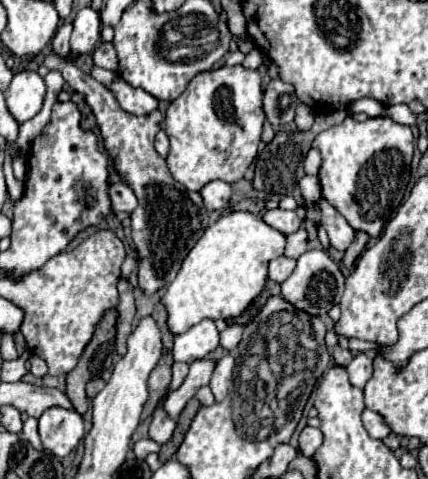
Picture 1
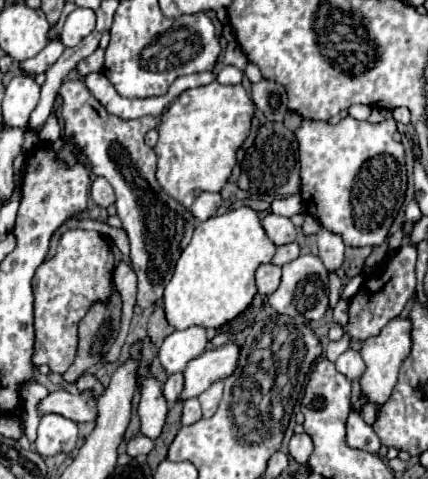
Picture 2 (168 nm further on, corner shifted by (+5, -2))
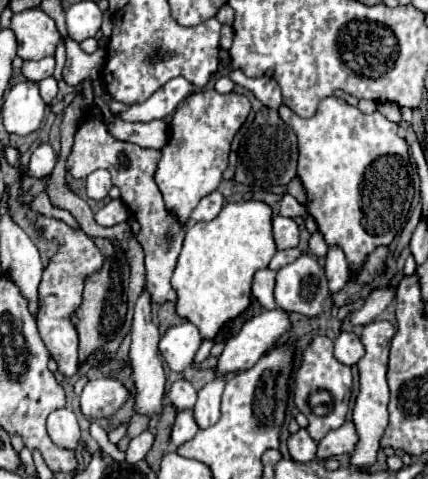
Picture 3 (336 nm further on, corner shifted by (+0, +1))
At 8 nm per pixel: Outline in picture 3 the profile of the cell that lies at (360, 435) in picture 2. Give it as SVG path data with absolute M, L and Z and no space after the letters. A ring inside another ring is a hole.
M347 420L339 430L329 432L319 442L317 456L319 458L329 458L329 456L337 456L337 454L351 454L355 450L357 442L359 442L359 436L355 432L355 424L351 420Z

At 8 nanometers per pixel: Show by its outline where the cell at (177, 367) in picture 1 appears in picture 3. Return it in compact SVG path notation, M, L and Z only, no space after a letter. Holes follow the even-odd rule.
M181 378L181 380L173 382L173 386L167 392L167 398L173 402L173 406L177 410L187 410L187 408L193 408L195 406L197 390L191 386L189 380Z

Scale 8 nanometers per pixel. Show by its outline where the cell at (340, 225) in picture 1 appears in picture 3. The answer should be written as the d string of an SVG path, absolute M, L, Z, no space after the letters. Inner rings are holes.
M333 244L327 250L325 256L325 274L329 278L329 290L339 292L343 284L349 280L349 264L347 258L343 256L343 248Z

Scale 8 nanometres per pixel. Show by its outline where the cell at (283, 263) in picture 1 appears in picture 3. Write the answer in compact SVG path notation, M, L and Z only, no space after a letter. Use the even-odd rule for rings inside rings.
M263 268L255 274L253 278L253 296L267 308L267 310L275 310L275 298L273 298L273 290L275 290L275 274L269 268Z

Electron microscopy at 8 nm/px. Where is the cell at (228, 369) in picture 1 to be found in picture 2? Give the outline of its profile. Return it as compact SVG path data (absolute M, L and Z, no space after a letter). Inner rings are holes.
M218 381L212 387L208 387L204 393L198 395L198 401L202 405L202 417L212 417L216 413L218 403L222 399L222 389L224 389L224 383Z

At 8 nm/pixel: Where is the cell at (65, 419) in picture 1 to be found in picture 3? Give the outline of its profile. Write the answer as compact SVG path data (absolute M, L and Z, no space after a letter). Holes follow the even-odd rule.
M59 408L47 418L47 432L49 432L49 438L61 448L75 450L79 446L81 428L79 428L77 416L67 408Z

